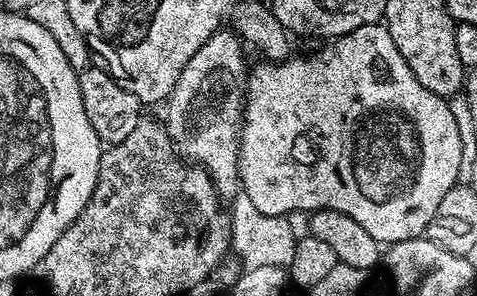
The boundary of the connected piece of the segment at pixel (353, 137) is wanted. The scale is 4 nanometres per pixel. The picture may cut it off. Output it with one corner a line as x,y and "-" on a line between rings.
385,24
365,25
356,27
356,31
346,33
342,37
333,38
323,49
315,51
311,57
289,56
285,61
277,63
261,63
249,70
246,78
246,99
238,138
238,179
241,192
252,199
256,211
273,217
286,217
290,213
309,215
315,209
331,209
344,211
344,215
352,215
372,239
379,243
393,243
421,237
436,215
436,207
440,207
440,199
448,195
451,187
459,184
461,137
454,117
451,102
445,97
436,95
412,75
408,63
404,63
404,55
396,51
396,43
392,43
392,35
386,30

